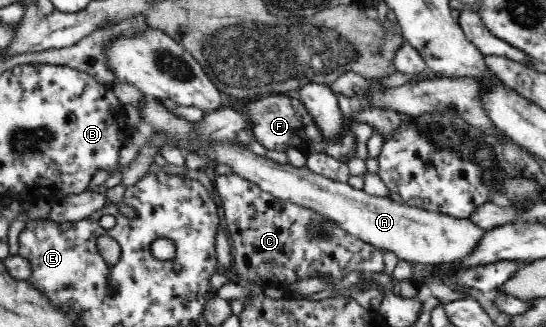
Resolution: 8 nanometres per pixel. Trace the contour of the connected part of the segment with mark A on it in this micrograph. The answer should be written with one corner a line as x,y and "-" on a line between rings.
235,141
218,146
213,155
219,163
231,165
236,174
260,185
263,191
312,208
377,250
392,252
400,260
412,264
428,266
461,259
473,251
483,235
482,229
466,218
411,207
386,197
374,197
349,184
325,179
307,167
295,168
290,163
279,164
265,156
258,156

